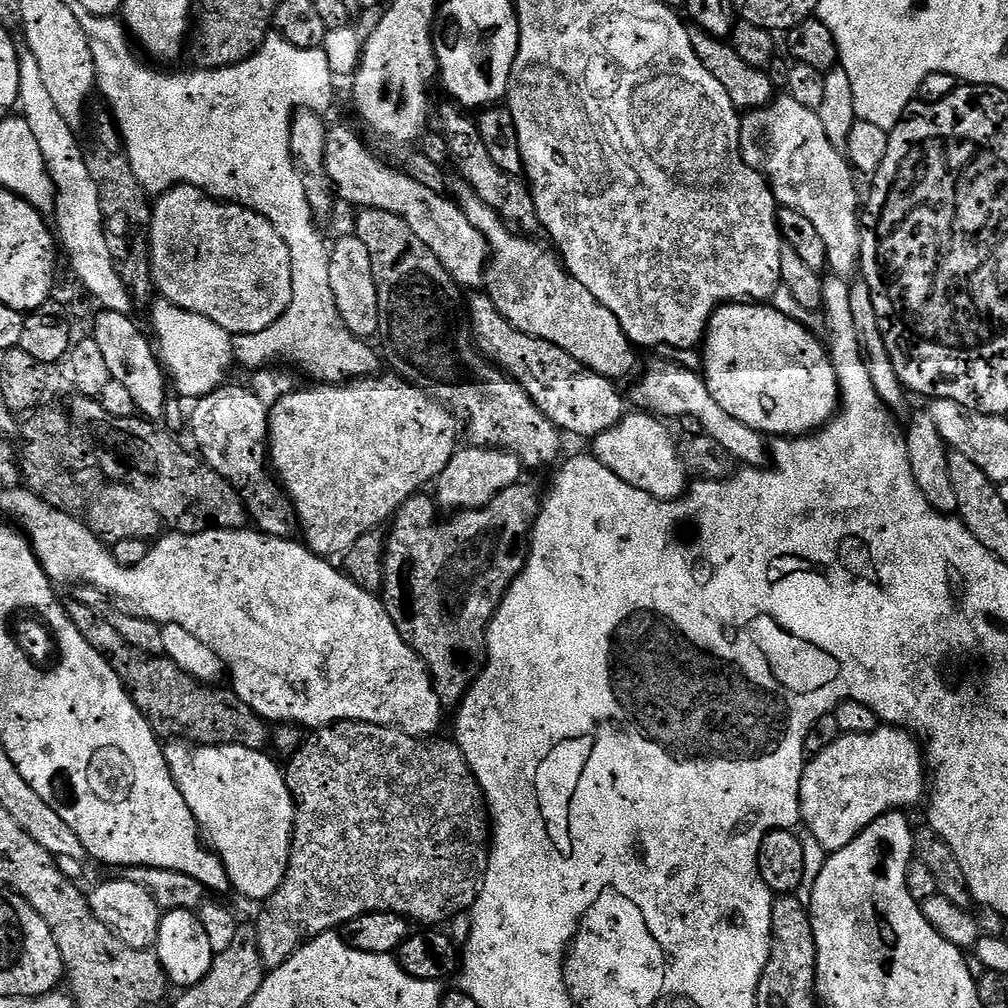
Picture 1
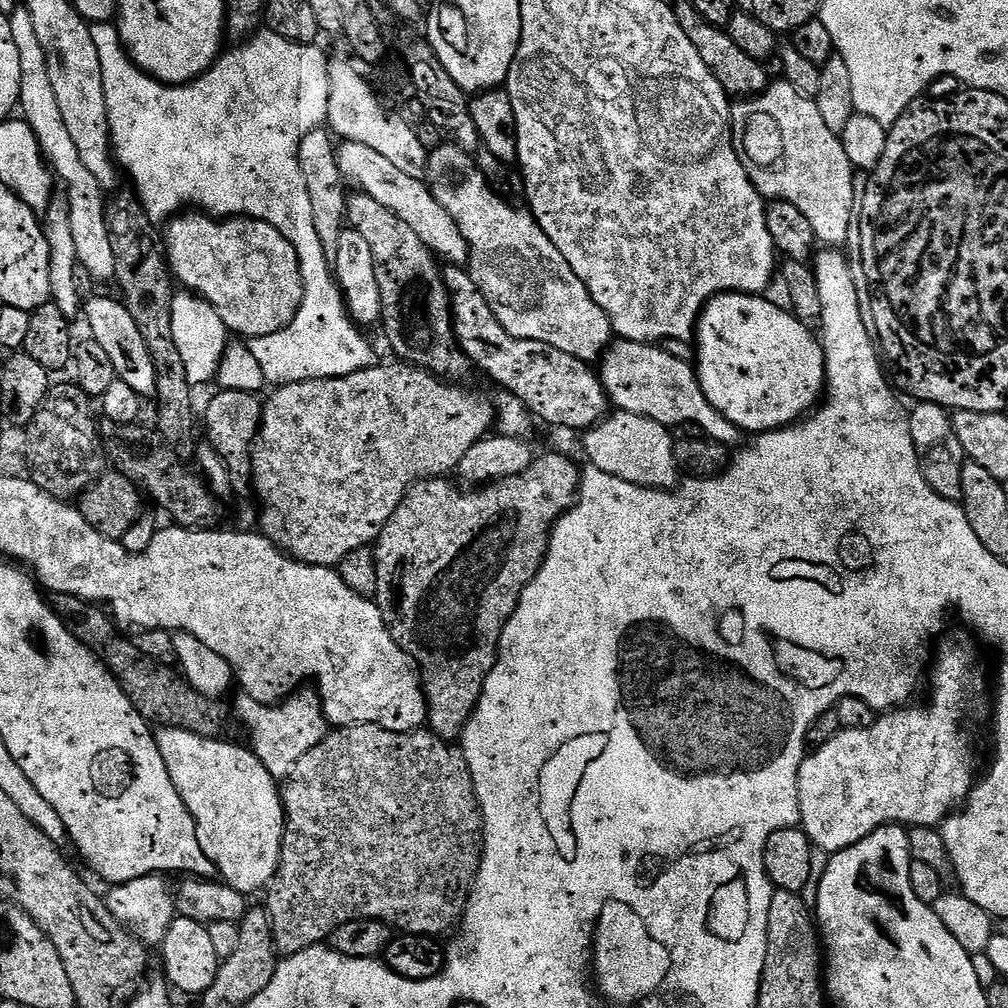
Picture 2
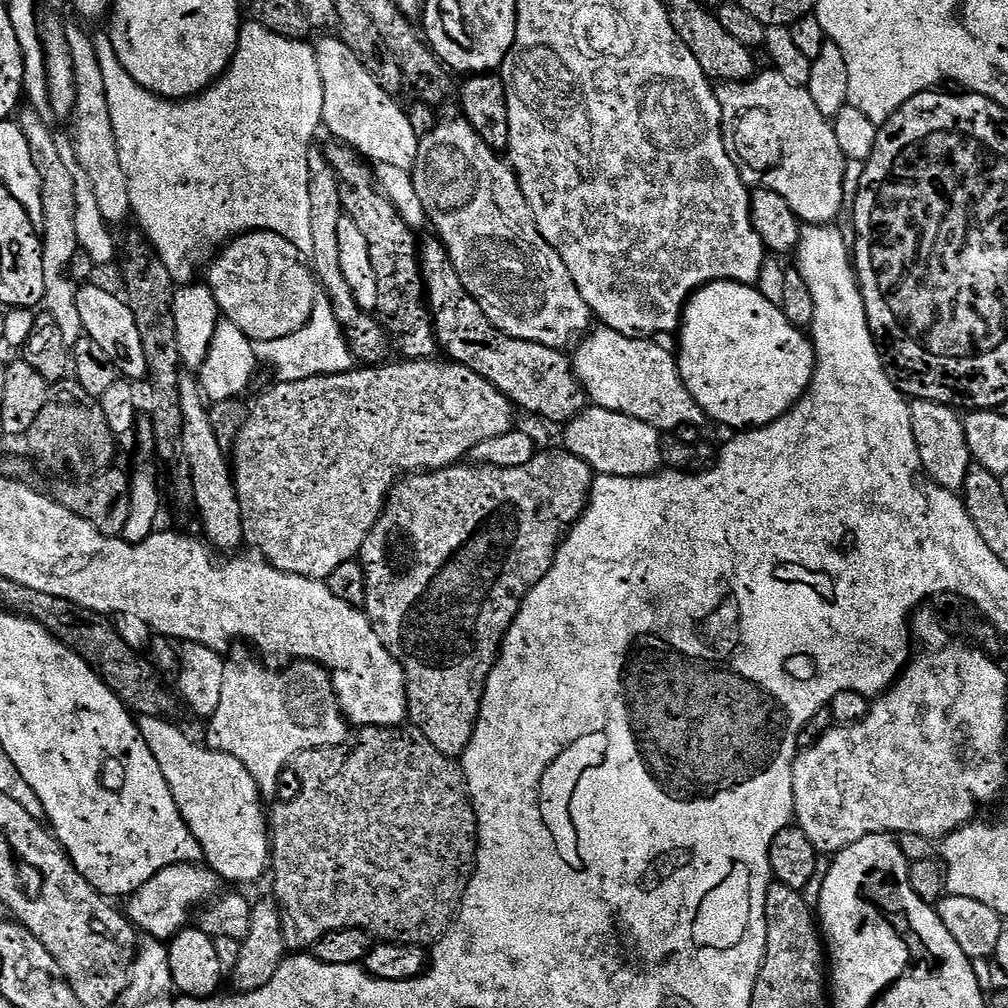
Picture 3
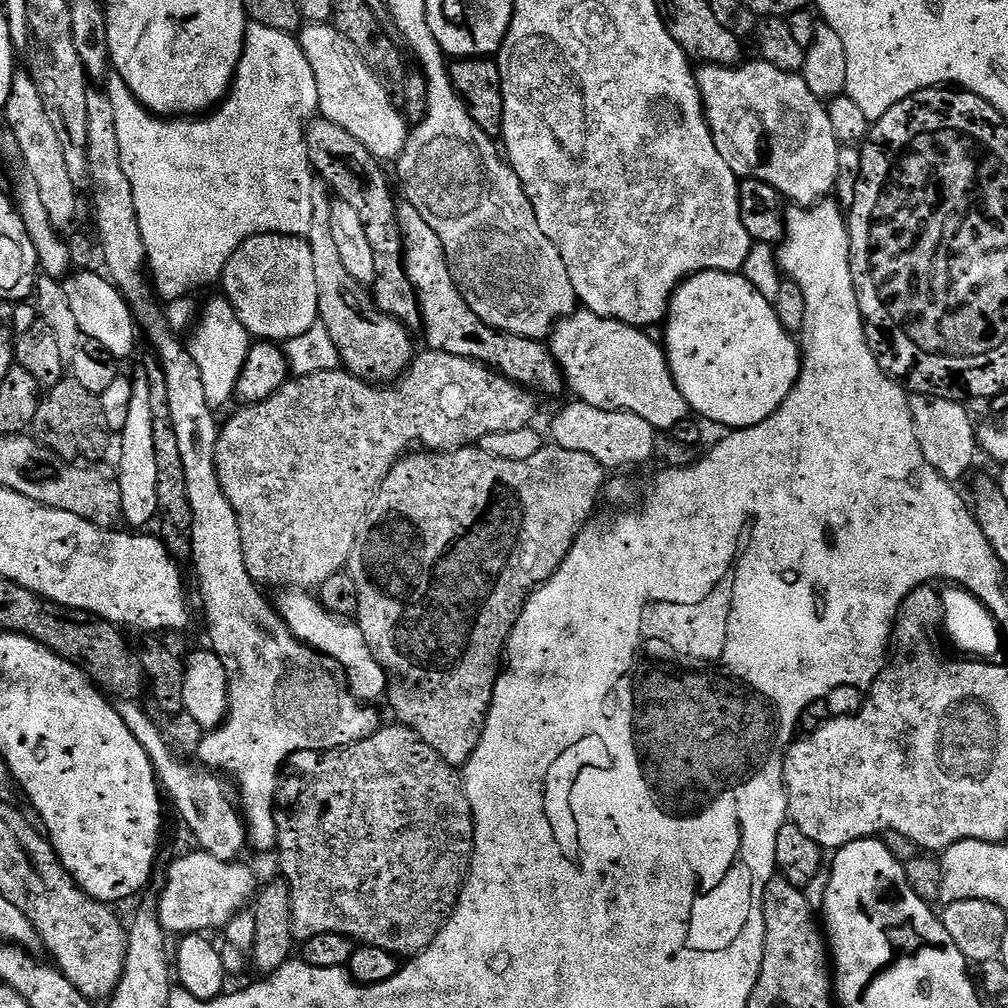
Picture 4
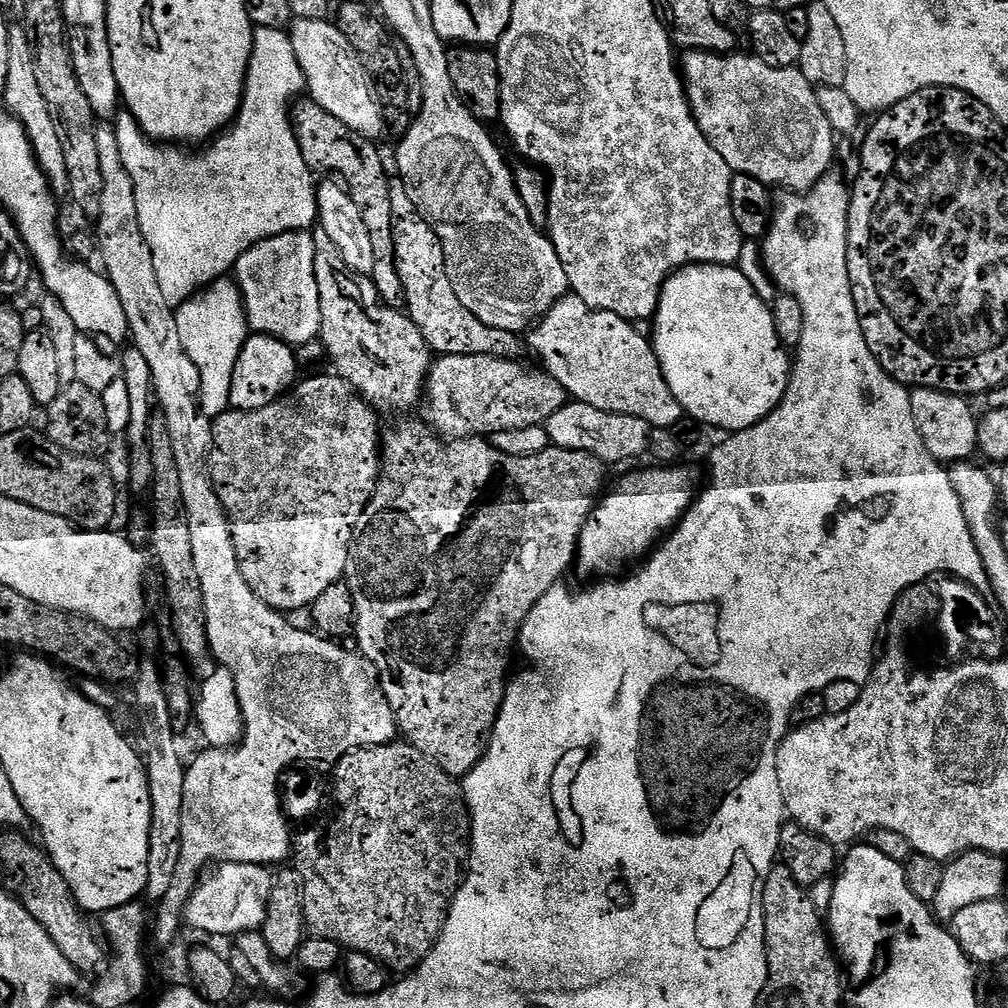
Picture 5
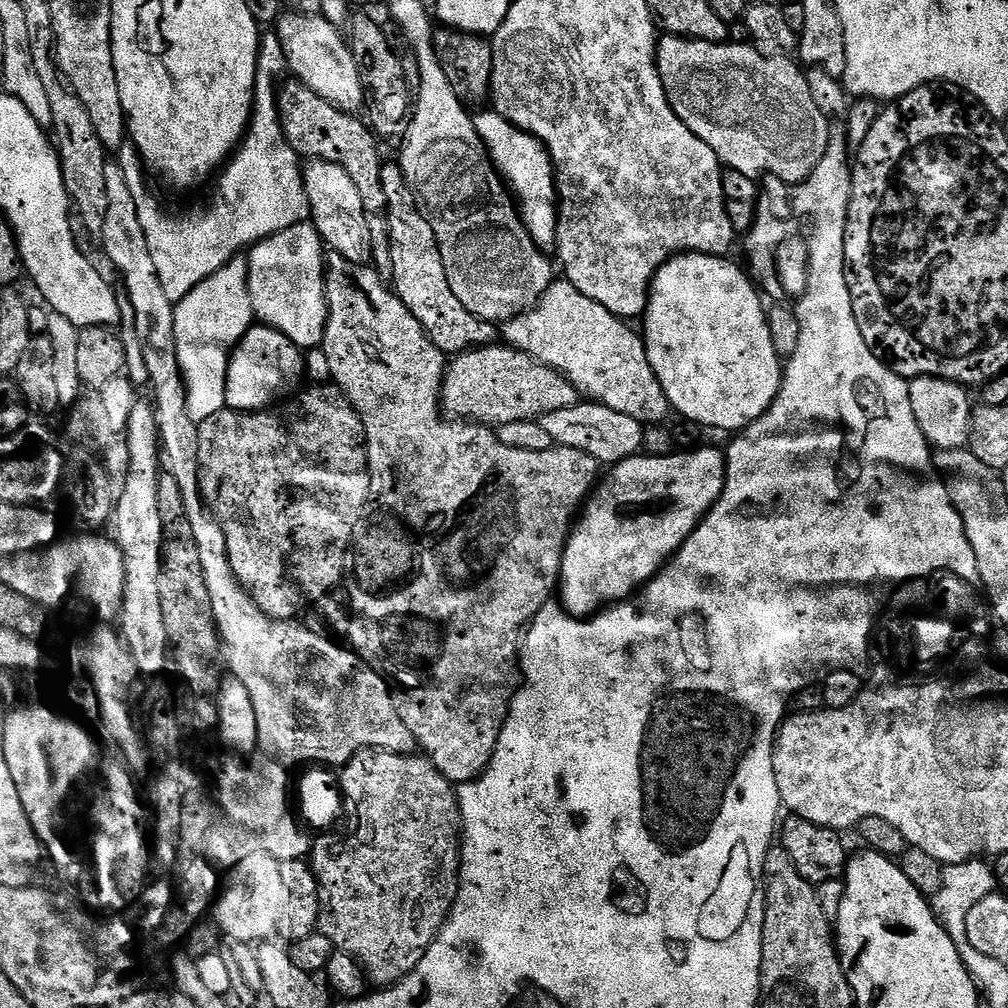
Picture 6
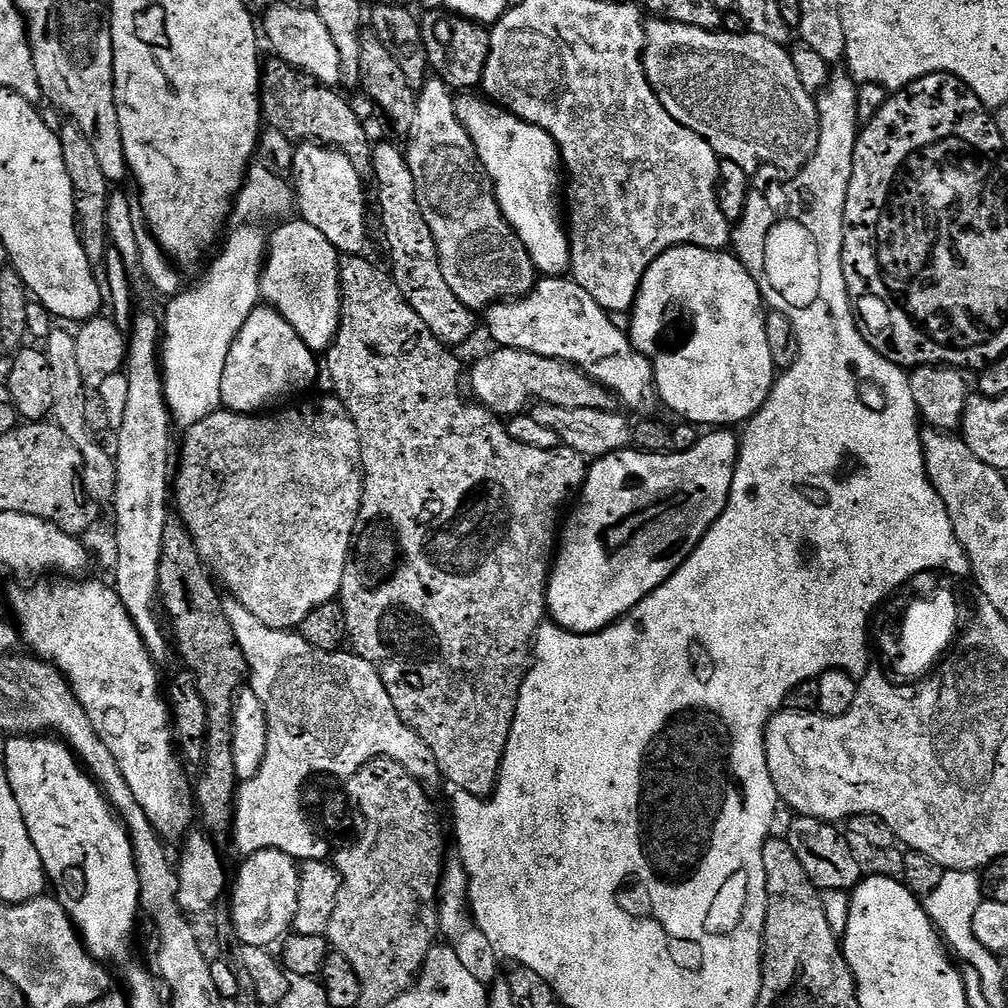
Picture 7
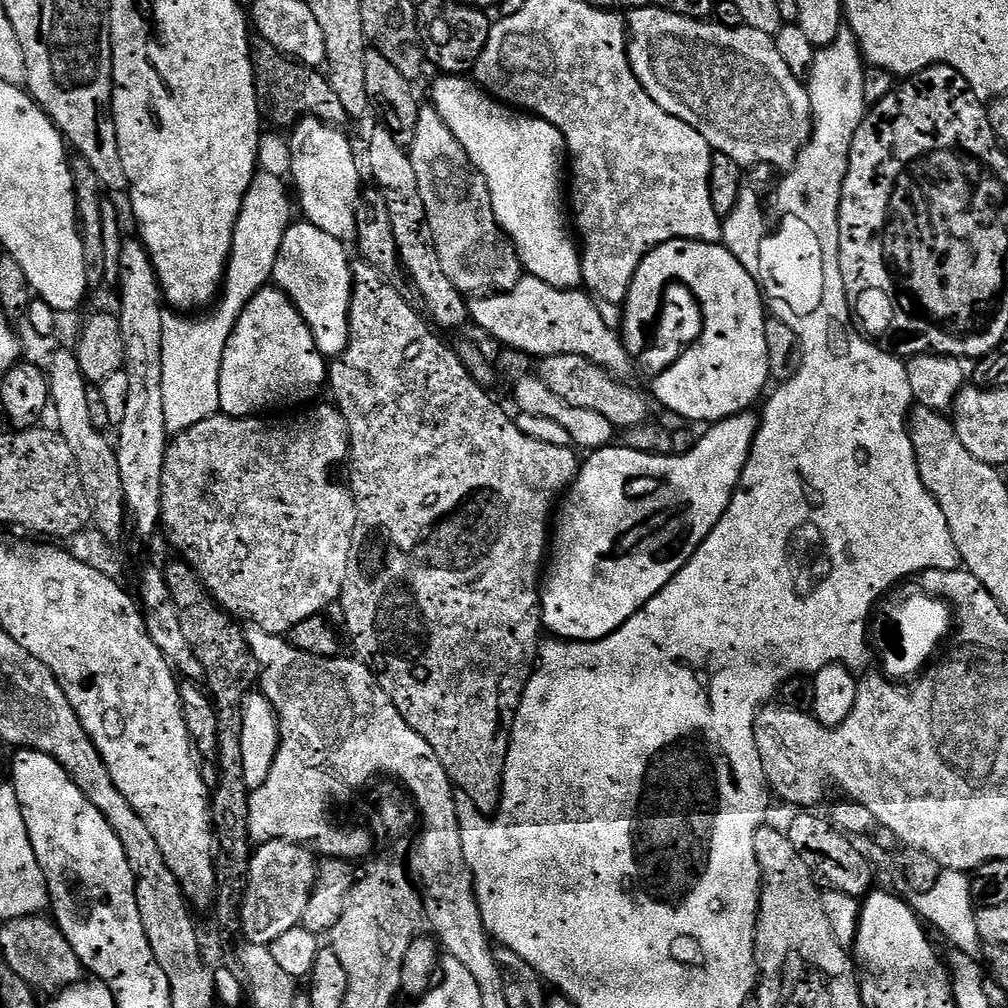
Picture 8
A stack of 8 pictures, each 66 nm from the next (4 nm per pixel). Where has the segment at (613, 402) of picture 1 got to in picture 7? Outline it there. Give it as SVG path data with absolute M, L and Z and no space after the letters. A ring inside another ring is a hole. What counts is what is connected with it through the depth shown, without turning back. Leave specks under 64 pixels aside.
M377 143L372 150L370 176L371 179L376 179L376 196L380 199L380 224L384 227L384 240L388 243L388 256L392 259L390 275L398 290L402 290L414 314L418 314L418 318L426 322L434 338L449 346L466 343L476 332L477 313L458 302L458 294L450 290L450 285L442 274L438 246L434 242L434 234L430 234L430 226L426 226L426 218L422 218L414 174L410 174L407 155L401 149L399 152L392 144Z

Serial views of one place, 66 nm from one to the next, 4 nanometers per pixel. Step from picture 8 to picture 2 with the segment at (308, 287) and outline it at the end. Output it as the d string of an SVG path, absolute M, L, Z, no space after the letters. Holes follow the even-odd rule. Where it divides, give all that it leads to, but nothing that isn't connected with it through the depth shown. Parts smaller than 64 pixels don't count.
M192 210L167 221L166 228L168 237L165 235L162 243L175 283L210 302L210 306L218 310L218 318L222 318L229 333L236 335L237 332L240 338L274 334L290 323L294 314L298 314L304 293L298 254L294 246L290 246L290 242L274 230L274 226L261 220L251 220L248 216L213 218L199 210Z

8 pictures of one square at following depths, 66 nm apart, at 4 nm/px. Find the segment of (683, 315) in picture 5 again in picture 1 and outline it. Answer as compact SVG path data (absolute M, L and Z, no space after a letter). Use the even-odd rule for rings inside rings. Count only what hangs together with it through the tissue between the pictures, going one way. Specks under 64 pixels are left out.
M737 302L735 304L726 304L718 308L712 316L712 321L708 323L708 331L702 341L704 348L704 368L702 375L708 384L710 394L714 394L718 406L726 410L726 414L738 418L738 422L746 422L756 432L763 432L768 438L791 438L793 436L807 436L821 428L836 415L840 407L840 379L836 376L836 366L832 363L832 357L829 349L819 344L817 337L808 331L798 321L791 320L782 314L778 309L769 306L764 302Z

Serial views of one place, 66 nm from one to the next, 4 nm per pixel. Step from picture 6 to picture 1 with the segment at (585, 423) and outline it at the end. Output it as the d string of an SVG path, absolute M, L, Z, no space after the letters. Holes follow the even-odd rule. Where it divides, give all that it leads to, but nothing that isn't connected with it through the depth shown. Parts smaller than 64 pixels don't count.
M643 410L629 411L610 430L595 436L591 441L591 455L606 470L614 470L622 482L659 500L679 500L690 487L690 477L680 461L677 437L672 437L664 424L667 423L663 419Z

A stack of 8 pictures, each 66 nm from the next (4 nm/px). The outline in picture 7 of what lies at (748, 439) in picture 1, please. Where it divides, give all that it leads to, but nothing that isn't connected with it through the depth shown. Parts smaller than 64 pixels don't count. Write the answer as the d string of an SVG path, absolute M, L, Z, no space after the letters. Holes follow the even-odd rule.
M549 276L537 279L532 291L521 296L519 300L509 300L493 304L487 309L488 332L492 335L493 345L502 348L516 348L520 352L538 354L542 358L554 358L555 360L567 360L576 368L581 368L594 382L608 389L621 405L629 408L629 413L637 412L637 417L648 418L658 408L658 393L655 384L649 380L652 373L650 364L640 353L635 352L629 340L629 333L615 324L613 317L605 312L582 286L578 286L571 278Z

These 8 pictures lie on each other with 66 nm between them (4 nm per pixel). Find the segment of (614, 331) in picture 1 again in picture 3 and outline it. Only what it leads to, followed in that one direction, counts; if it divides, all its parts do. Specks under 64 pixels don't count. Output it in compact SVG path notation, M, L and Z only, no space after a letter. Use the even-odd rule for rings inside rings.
M441 119L430 134L420 138L416 165L410 171L427 223L436 227L435 235L446 246L450 262L454 262L454 270L462 278L462 286L482 306L482 314L490 318L495 328L510 338L564 350L567 344L575 345L593 327L590 306L578 294L578 286L574 286L574 278L570 278L570 270L566 270L566 262L562 262L558 250L542 238L512 165L486 146L467 120Z

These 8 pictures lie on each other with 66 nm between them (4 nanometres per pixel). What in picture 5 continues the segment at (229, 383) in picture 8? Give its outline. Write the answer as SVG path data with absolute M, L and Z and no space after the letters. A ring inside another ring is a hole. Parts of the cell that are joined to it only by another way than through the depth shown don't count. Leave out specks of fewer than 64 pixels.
M249 335L238 354L234 378L230 378L229 409L249 412L270 406L270 402L280 399L297 383L296 368L298 369L298 356L293 345L285 344L283 340L273 336Z

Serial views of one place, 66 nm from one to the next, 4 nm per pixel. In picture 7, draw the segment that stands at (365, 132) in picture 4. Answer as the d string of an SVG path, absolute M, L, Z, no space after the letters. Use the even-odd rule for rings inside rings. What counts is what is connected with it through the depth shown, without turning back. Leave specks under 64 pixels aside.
M290 2L273 3L262 16L262 36L268 39L275 55L290 66L310 74L320 84L336 86L341 83L344 63L338 54L338 46L334 46L334 38L330 38L330 30L318 18L316 11L310 8L299 8Z

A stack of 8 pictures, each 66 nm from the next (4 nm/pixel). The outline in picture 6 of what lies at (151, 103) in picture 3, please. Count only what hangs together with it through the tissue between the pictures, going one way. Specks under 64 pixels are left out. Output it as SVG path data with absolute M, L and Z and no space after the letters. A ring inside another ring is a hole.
M275 34L261 35L248 131L244 133L240 147L232 153L219 173L212 201L192 217L171 216L164 212L159 198L144 181L146 168L136 147L126 142L119 150L118 163L124 171L126 186L130 186L130 194L134 194L138 222L142 222L142 234L146 234L146 246L150 248L154 270L158 270L158 282L162 282L162 290L174 306L186 298L186 294L190 294L198 282L210 278L210 274L220 270L235 256L251 249L265 236L273 236L309 219L302 160L284 137L276 101L278 85L285 79L287 72L288 63L282 42Z

